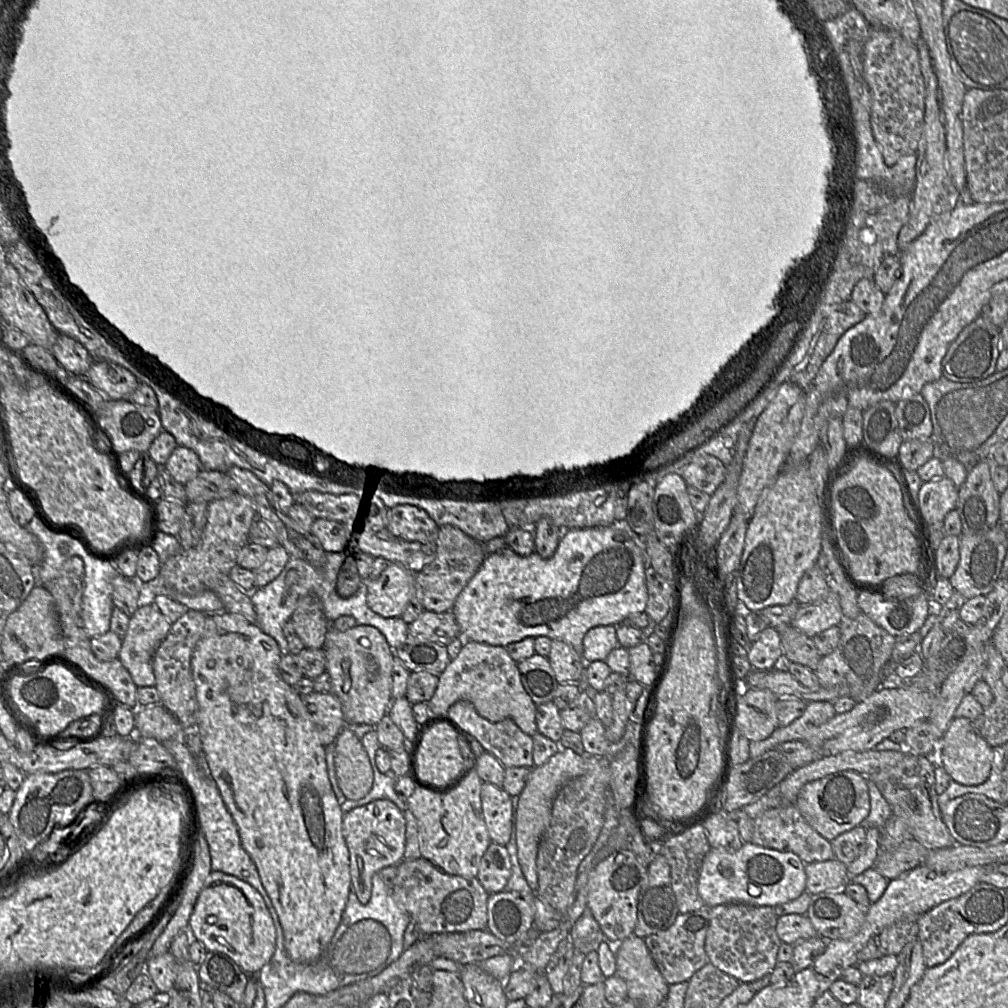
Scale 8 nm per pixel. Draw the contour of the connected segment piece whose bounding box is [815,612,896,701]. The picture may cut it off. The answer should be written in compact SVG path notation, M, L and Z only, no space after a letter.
M863 612L854 619L843 616L838 626L840 641L833 652L822 656L815 674L822 687L848 685L849 695L860 701L883 685L883 668L891 659L896 637Z

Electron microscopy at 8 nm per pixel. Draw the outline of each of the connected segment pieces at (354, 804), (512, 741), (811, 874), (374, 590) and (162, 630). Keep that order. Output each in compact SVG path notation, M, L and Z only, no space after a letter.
M375 766L371 767L374 773L372 789L364 798L360 800L346 800L343 804L341 804L343 814L355 808L365 806L375 800L383 799L394 803L401 812L408 811L409 809L407 803L401 800L395 791L397 778L395 778L392 774L382 774Z
M465 700L455 702L445 715L458 729L478 741L485 752L492 754L505 768L524 767L532 769L534 767L532 737L525 734L512 720L490 722L476 711L472 703Z
M837 859L805 864L806 892L816 895L826 891L845 891L845 887L852 882L847 865Z
M390 563L379 578L368 582L367 604L383 618L400 618L411 597L414 574Z
M154 603L139 606L130 617L128 630L122 638L118 659L129 671L137 687L155 686L156 680L152 666L153 656L160 643L169 633L170 628L171 623Z

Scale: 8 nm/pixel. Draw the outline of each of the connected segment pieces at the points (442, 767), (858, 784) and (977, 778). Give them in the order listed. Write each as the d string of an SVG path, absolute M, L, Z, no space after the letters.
M439 723L422 732L413 753L413 775L418 781L443 785L460 772L463 763L455 732Z
M843 770L806 783L795 805L806 821L823 837L832 841L838 835L862 825L870 812L868 778L855 770Z
M955 717L942 737L938 753L940 766L943 766L956 782L977 785L989 778L993 760L993 747L976 731L972 720L966 717Z

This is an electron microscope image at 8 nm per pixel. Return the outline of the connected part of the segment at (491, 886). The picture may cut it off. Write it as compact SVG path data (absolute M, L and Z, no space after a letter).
M491 843L480 861L476 878L491 895L504 891L510 876L511 861L507 848Z

